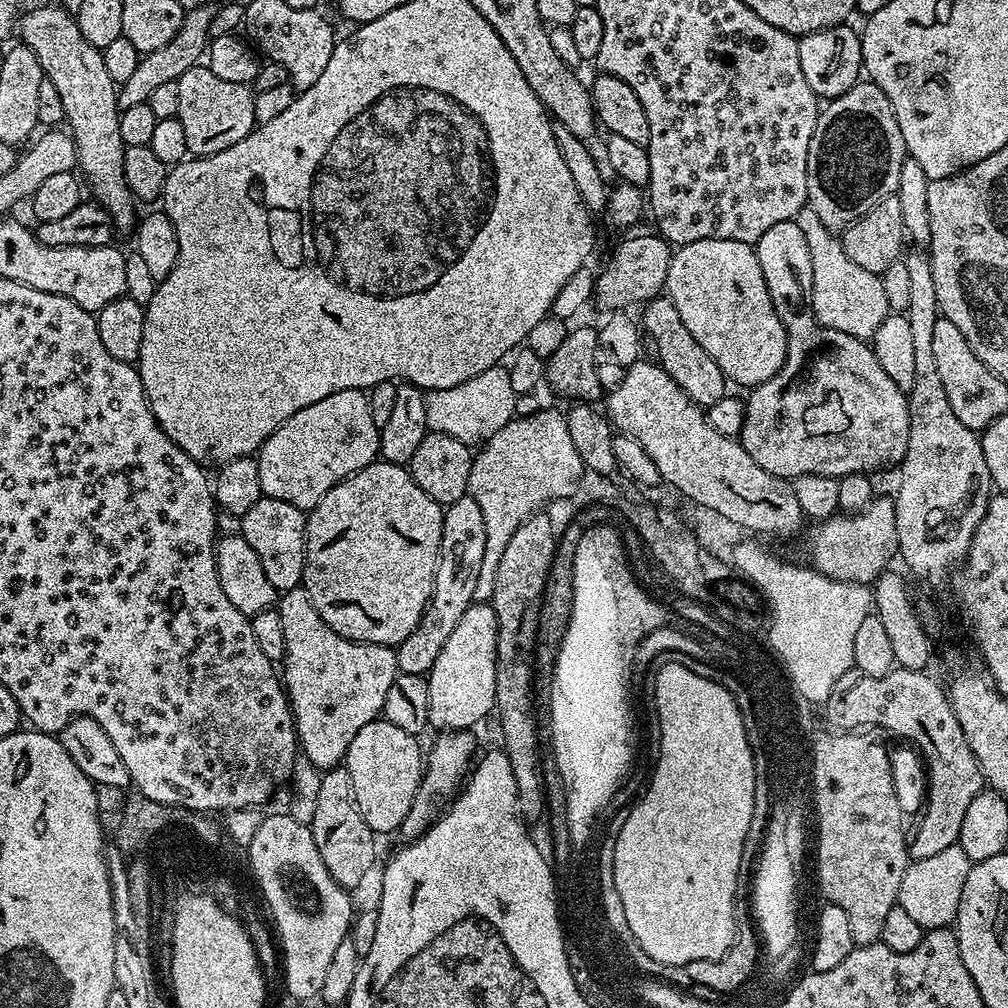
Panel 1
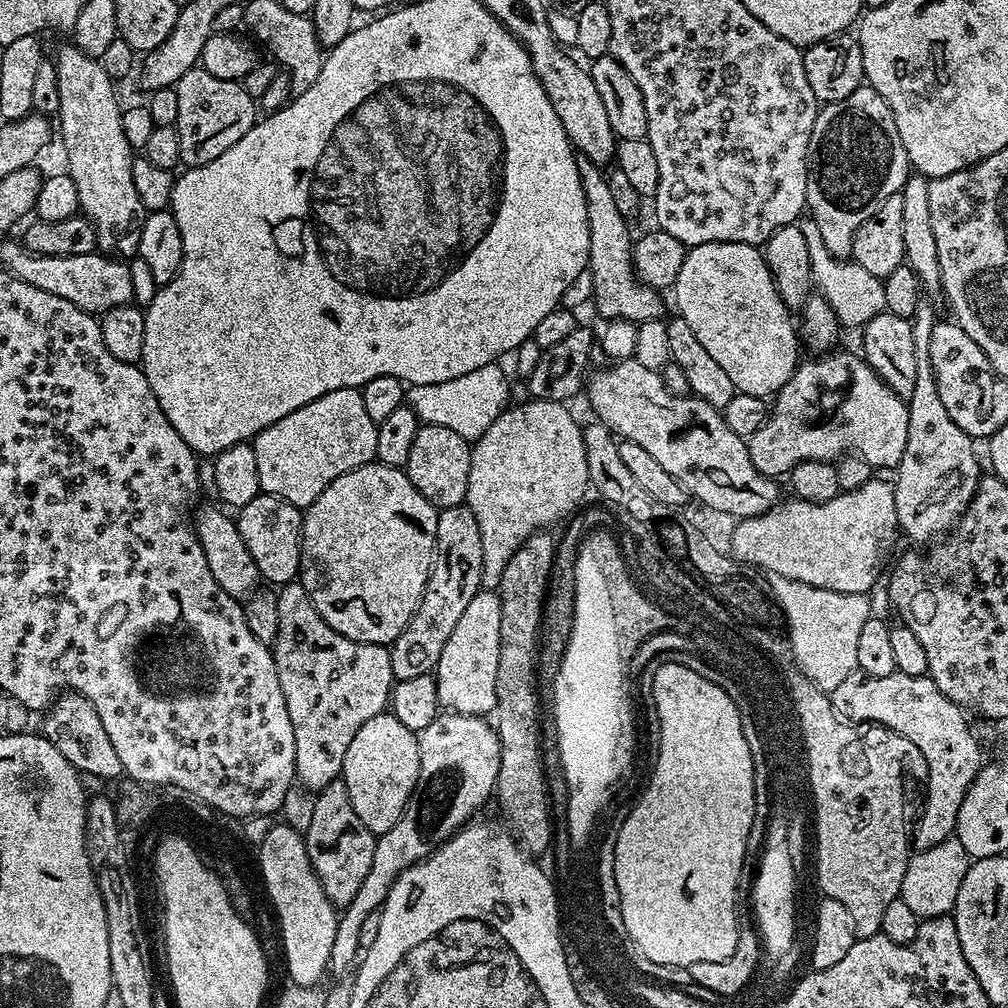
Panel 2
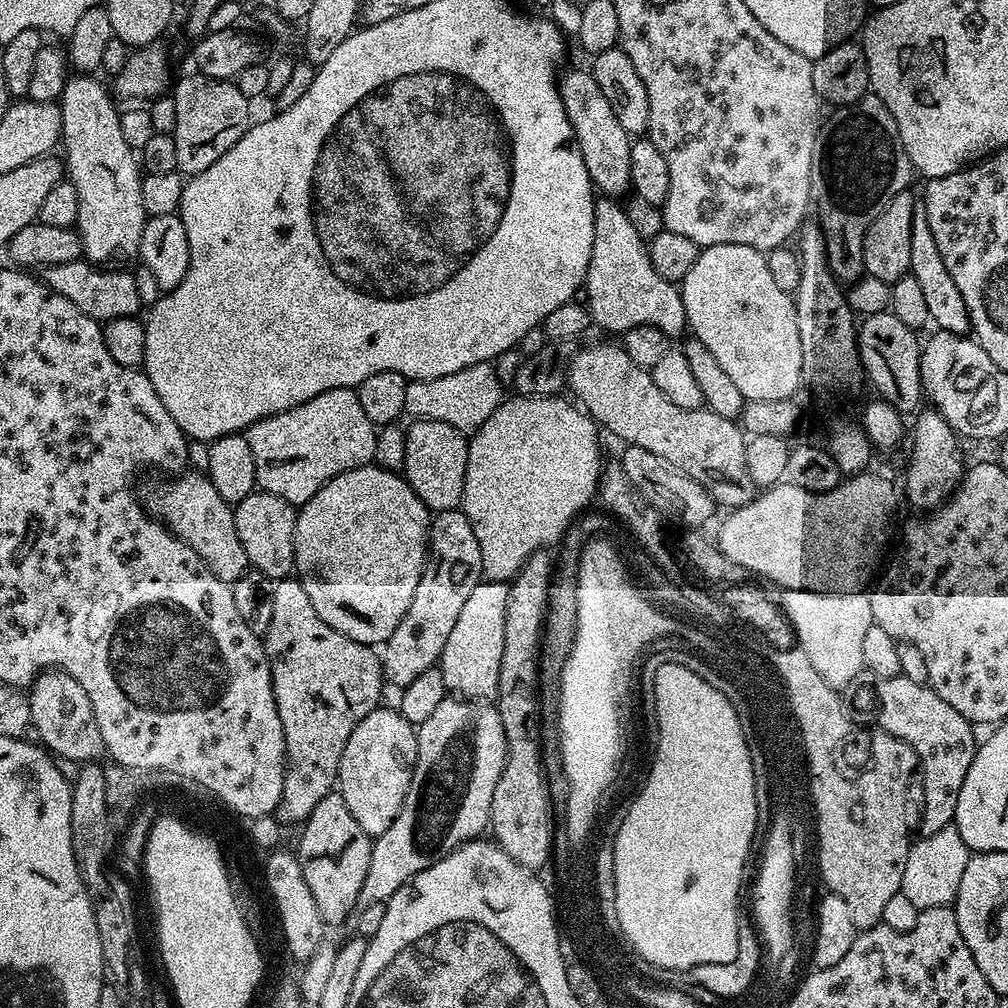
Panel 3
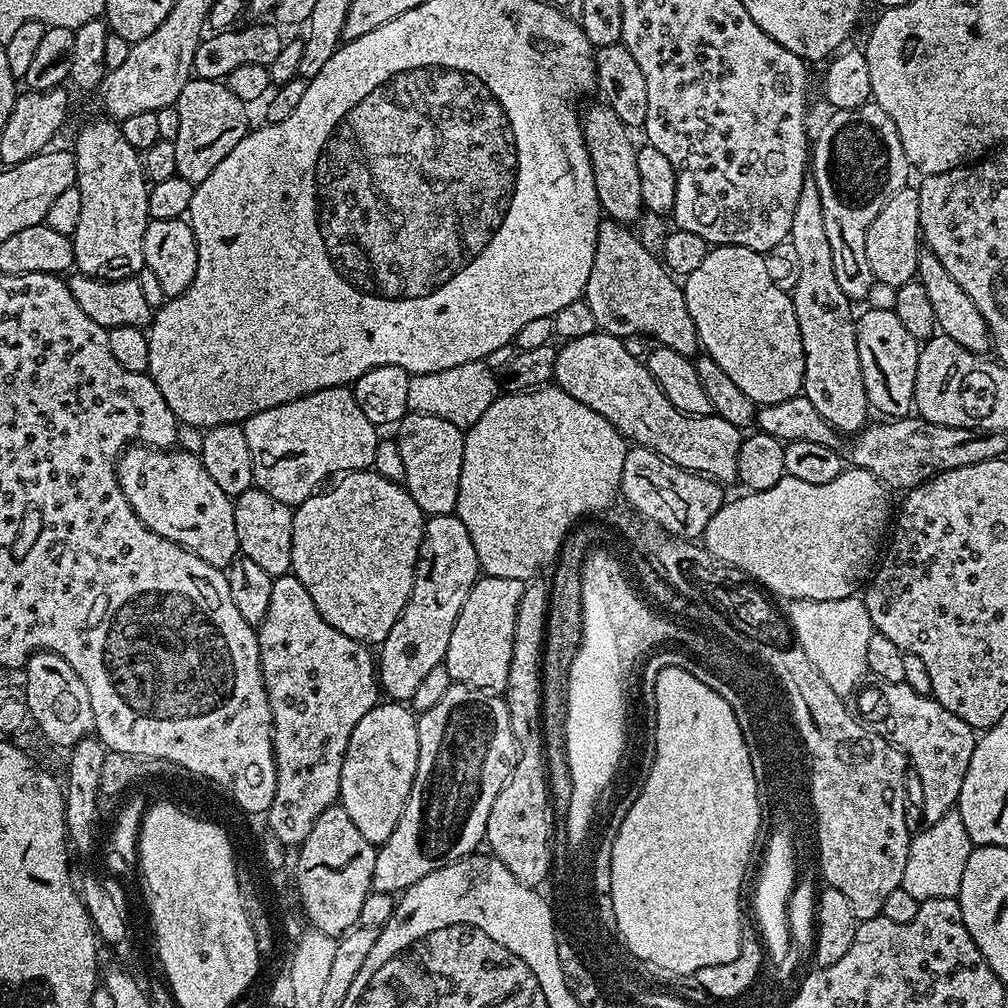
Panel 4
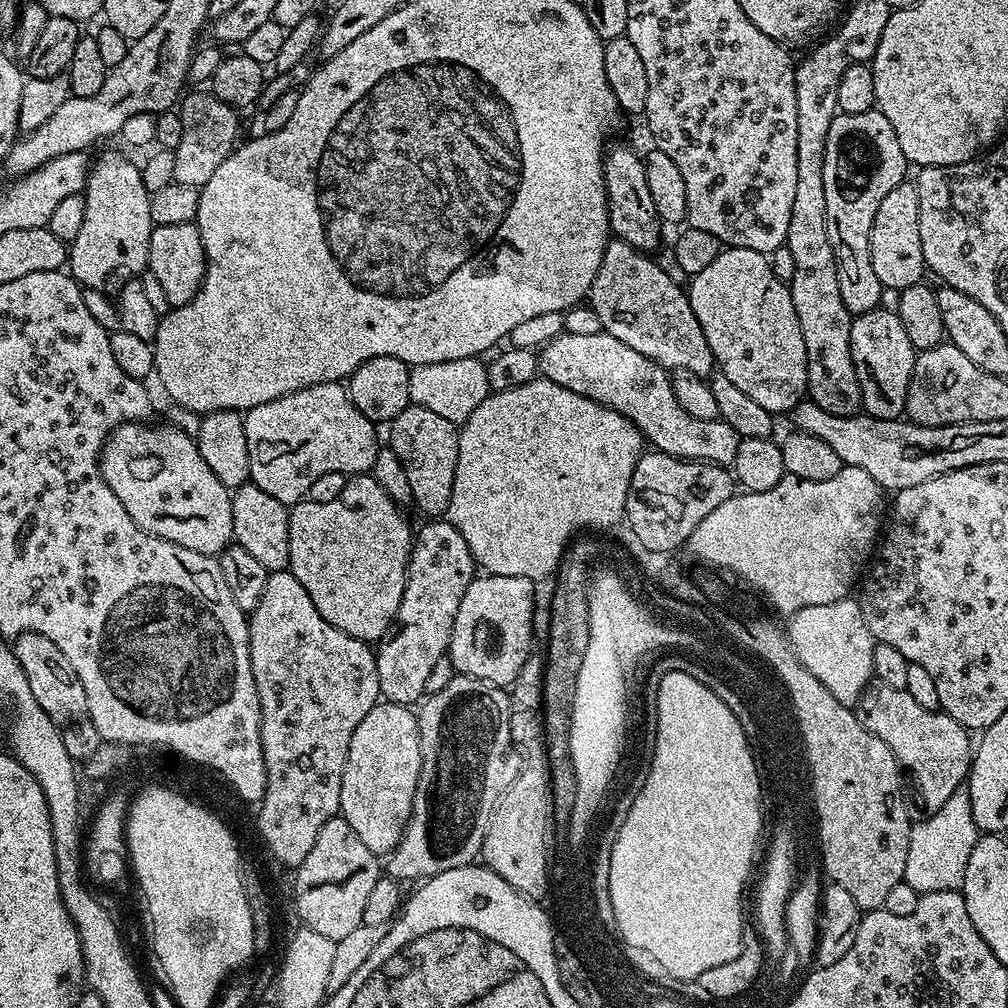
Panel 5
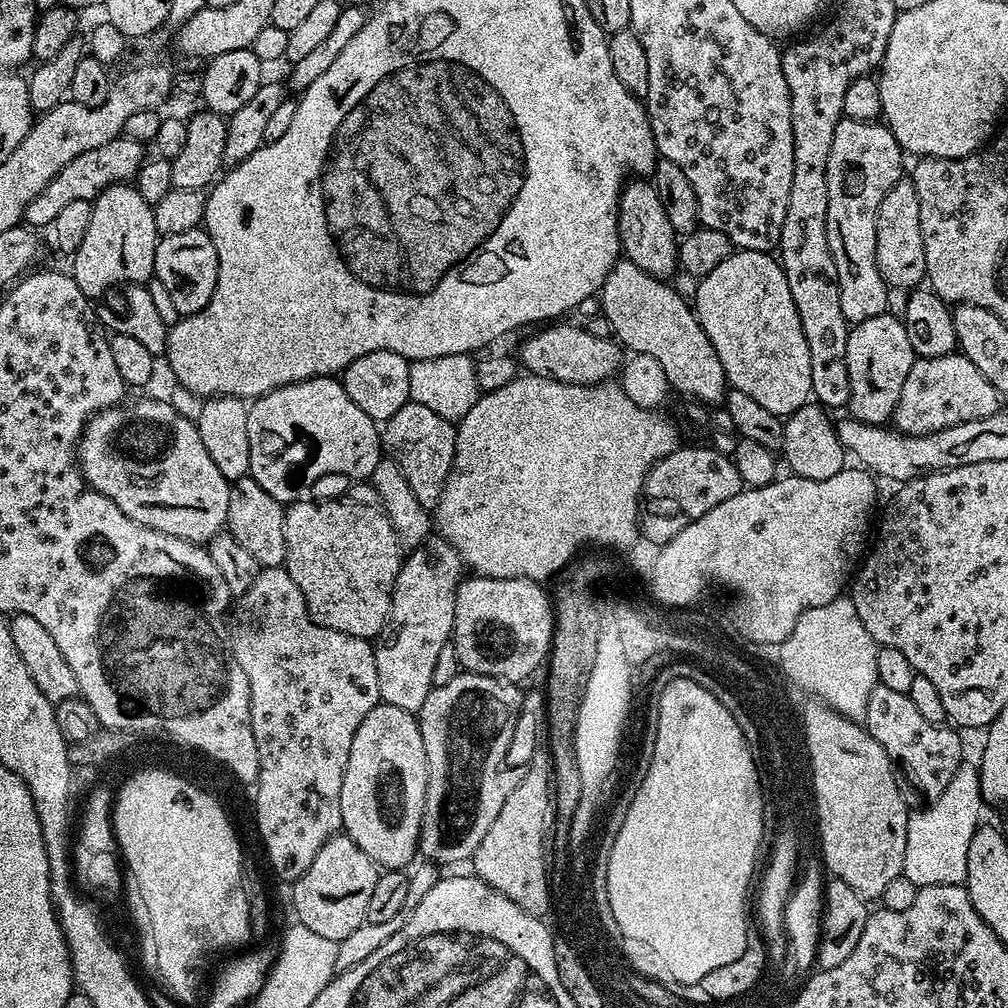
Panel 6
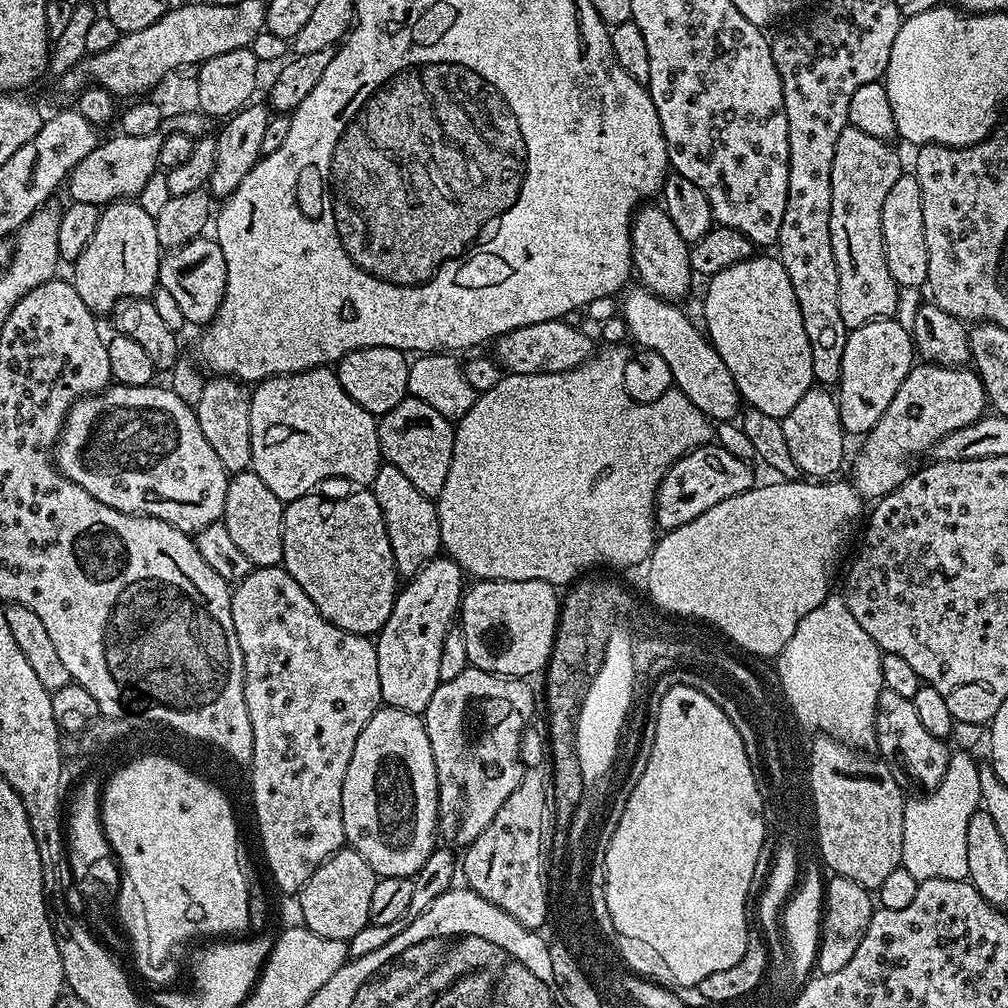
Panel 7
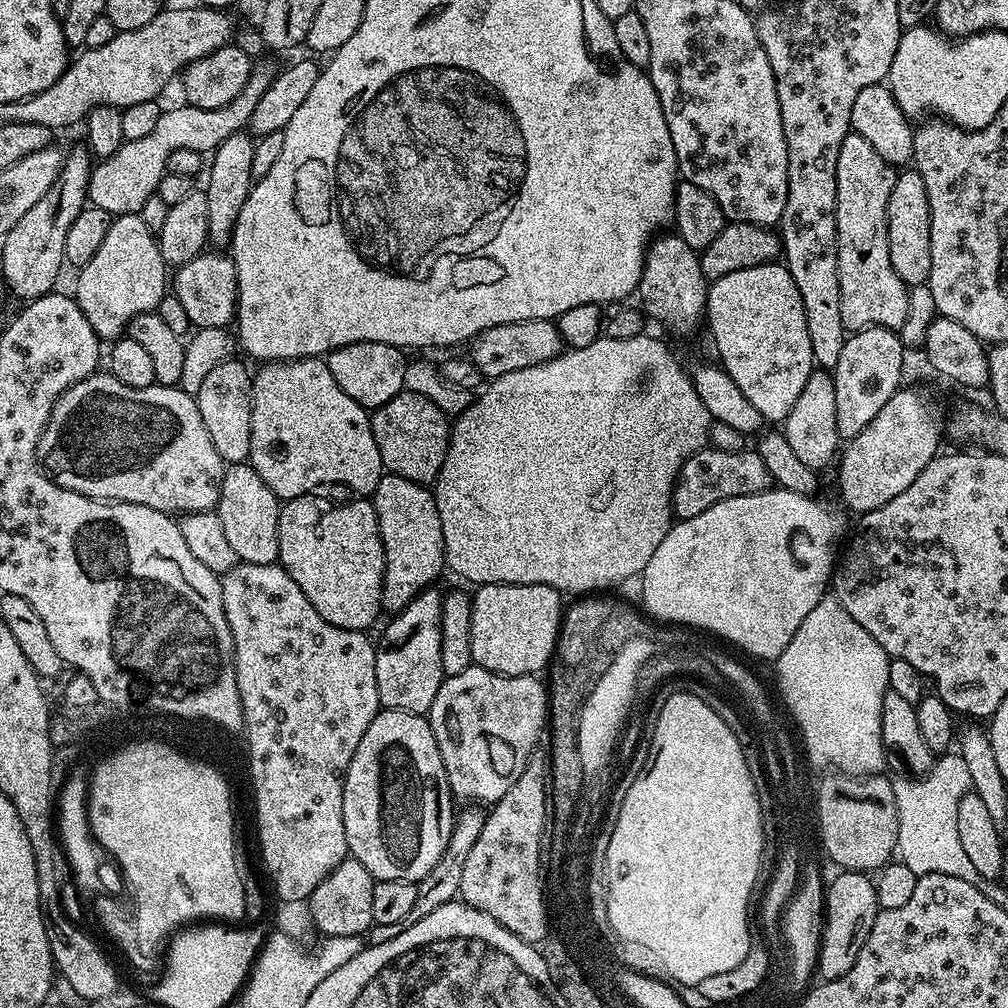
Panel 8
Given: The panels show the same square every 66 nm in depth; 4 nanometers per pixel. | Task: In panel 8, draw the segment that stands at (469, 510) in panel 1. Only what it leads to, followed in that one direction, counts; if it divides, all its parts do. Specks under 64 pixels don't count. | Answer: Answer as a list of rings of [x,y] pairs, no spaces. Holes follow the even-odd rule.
[[[433,586],[425,588],[423,592],[420,592],[415,596],[410,603],[408,603],[403,610],[395,613],[391,617],[392,620],[384,628],[384,637],[378,640],[378,647],[376,650],[376,677],[378,678],[378,698],[380,699],[381,705],[384,708],[393,708],[394,710],[406,710],[407,712],[419,712],[426,714],[430,710],[430,706],[434,702],[434,694],[438,694],[438,686],[442,686],[445,674],[442,670],[442,602],[444,596],[442,592],[439,592],[439,587]]]

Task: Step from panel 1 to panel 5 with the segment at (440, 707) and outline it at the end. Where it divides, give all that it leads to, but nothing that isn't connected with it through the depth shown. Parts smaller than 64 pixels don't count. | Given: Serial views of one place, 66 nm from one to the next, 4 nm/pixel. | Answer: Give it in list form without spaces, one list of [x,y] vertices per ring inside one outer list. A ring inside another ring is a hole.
[[[477,575],[466,586],[462,602],[458,605],[458,614],[454,614],[454,630],[450,634],[447,655],[457,673],[473,676],[476,680],[485,680],[487,684],[510,686],[518,679],[518,670],[528,661],[532,648],[532,611],[536,608],[536,588],[533,581],[513,576]]]

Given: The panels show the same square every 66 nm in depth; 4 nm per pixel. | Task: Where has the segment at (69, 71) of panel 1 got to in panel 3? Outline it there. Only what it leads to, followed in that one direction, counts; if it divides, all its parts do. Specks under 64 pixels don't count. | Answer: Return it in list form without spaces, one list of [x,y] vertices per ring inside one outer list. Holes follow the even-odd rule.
[[[72,74],[65,83],[64,93],[58,101],[64,127],[62,160],[66,165],[67,179],[72,181],[74,190],[78,190],[78,218],[75,227],[82,238],[83,259],[90,264],[120,270],[125,266],[135,265],[140,260],[140,239],[146,219],[140,185],[142,168],[138,163],[137,153],[128,145],[122,134],[120,112],[118,107],[116,108],[117,101],[113,93],[109,89],[108,93],[96,79],[92,74]]]

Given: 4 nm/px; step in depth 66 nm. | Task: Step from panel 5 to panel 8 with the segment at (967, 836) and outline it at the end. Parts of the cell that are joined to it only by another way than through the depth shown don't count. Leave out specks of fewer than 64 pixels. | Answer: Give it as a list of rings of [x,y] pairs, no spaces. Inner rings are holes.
[[[944,754],[933,763],[932,768],[923,774],[913,778],[908,774],[900,774],[892,780],[894,790],[894,802],[898,806],[898,834],[896,835],[896,852],[899,863],[910,866],[914,870],[917,878],[926,874],[950,874],[950,878],[974,877],[974,884],[986,894],[995,904],[1004,904],[1004,892],[995,880],[984,880],[978,870],[974,870],[974,865],[970,863],[970,857],[966,855],[962,847],[962,842],[958,835],[958,802],[967,792],[972,791],[970,782],[970,769],[966,762],[962,762],[959,754]]]

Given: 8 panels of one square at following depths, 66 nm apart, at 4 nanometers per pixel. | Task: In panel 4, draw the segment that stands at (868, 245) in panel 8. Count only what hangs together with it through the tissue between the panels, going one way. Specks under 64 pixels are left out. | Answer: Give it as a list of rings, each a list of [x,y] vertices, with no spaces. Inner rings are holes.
[[[869,102],[857,108],[837,108],[831,114],[833,116],[821,126],[820,133],[817,136],[815,133],[810,148],[810,179],[818,186],[818,194],[822,198],[822,222],[826,222],[826,238],[830,242],[830,254],[834,254],[834,274],[838,278],[838,286],[842,286],[842,294],[846,294],[849,300],[864,302],[868,299],[868,292],[874,287],[870,262],[866,258],[866,230],[870,230],[870,222],[874,222],[874,218],[878,218],[878,210],[882,210],[882,206],[886,206],[890,197],[909,183],[910,165],[906,158],[906,150],[902,150],[902,138],[898,138],[898,126],[894,126],[894,122],[890,122],[890,114],[886,114],[886,110],[882,110],[882,106]]]

